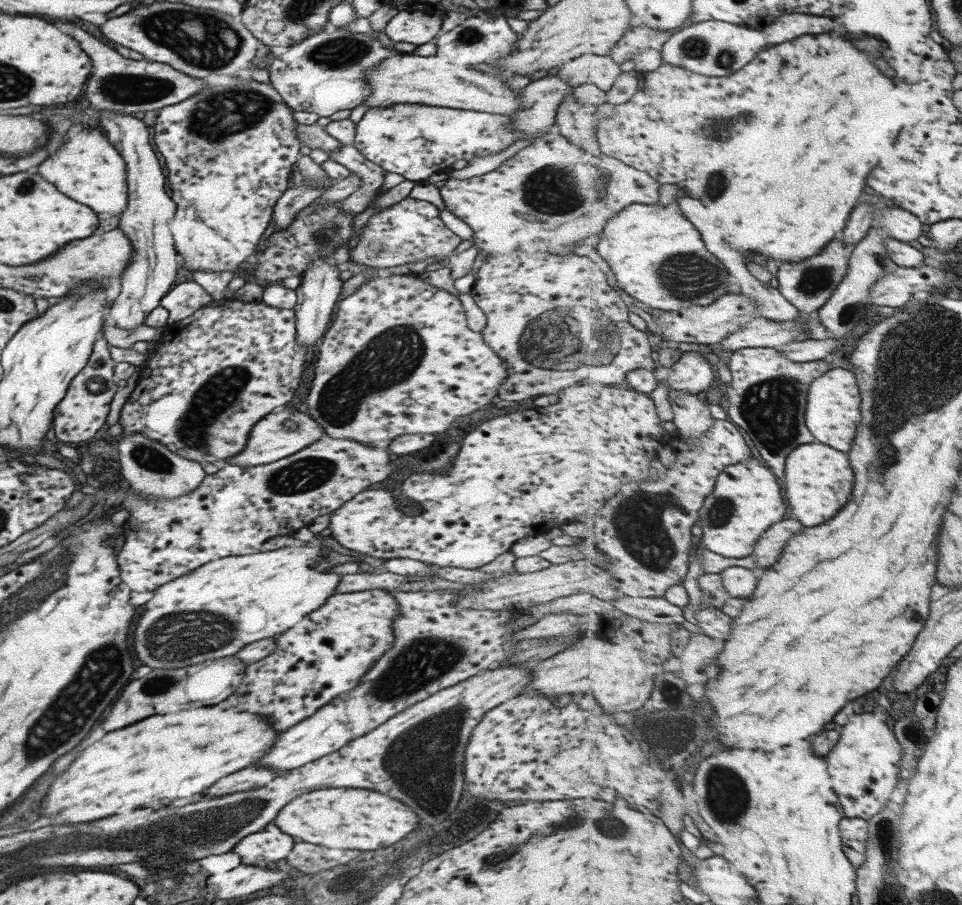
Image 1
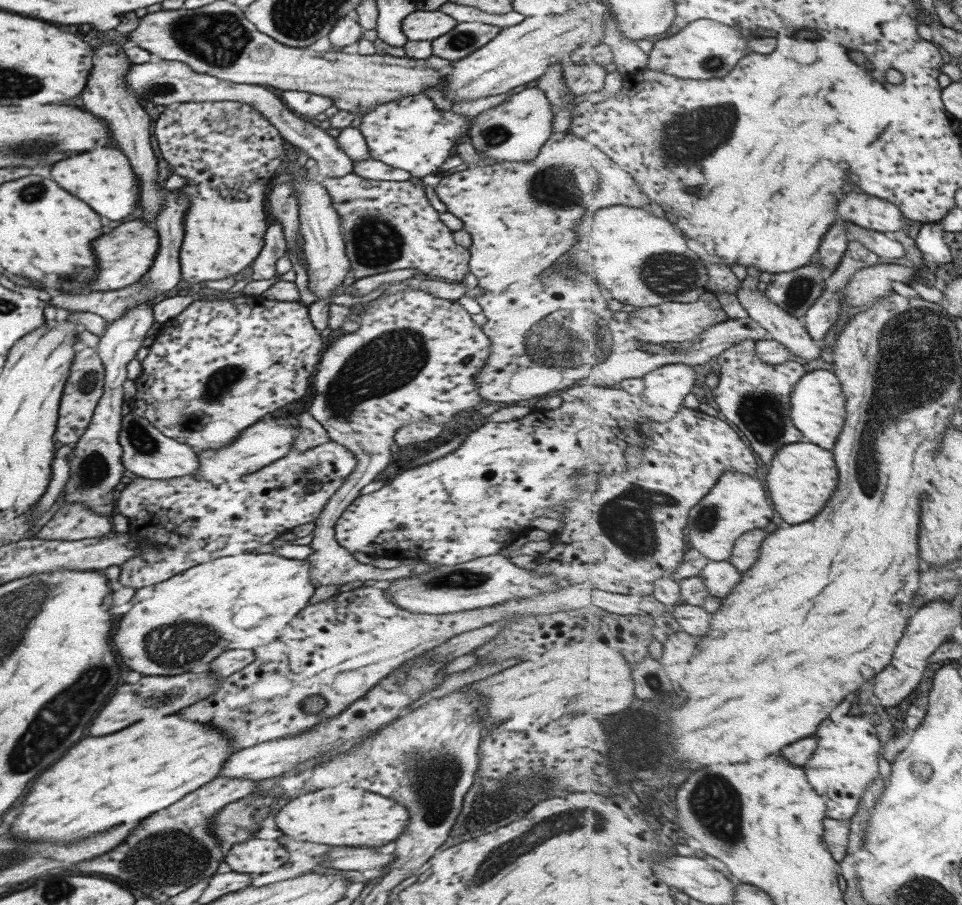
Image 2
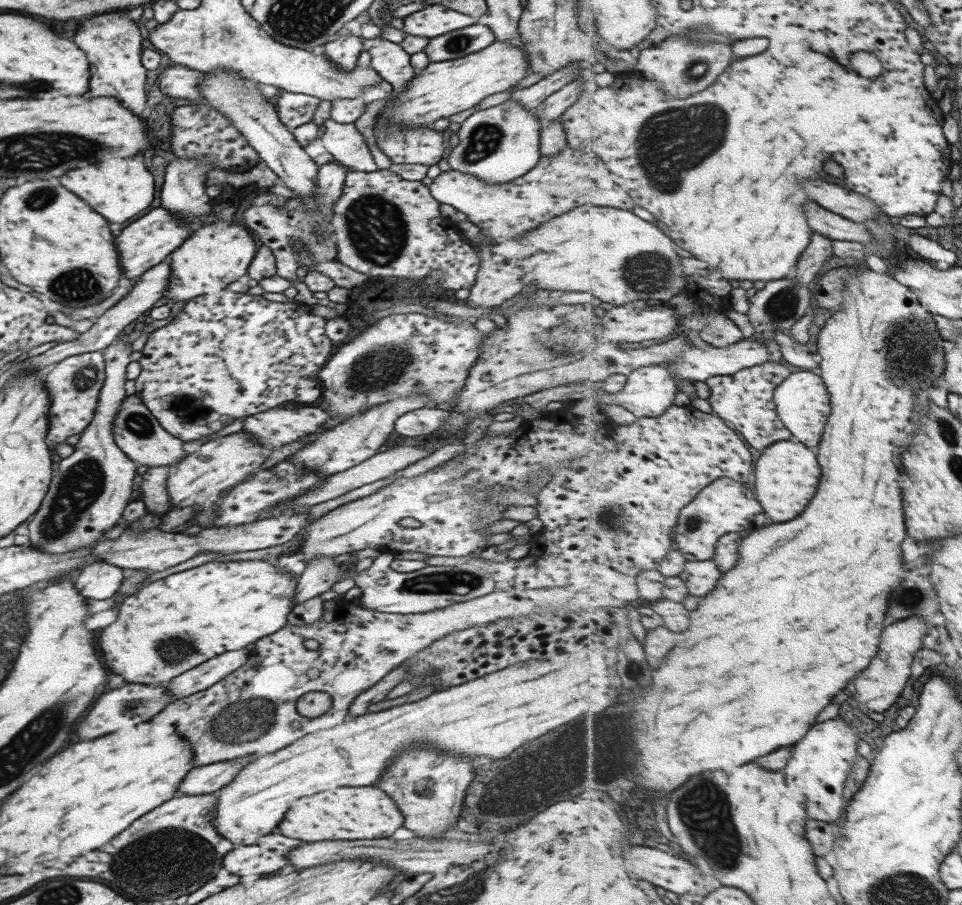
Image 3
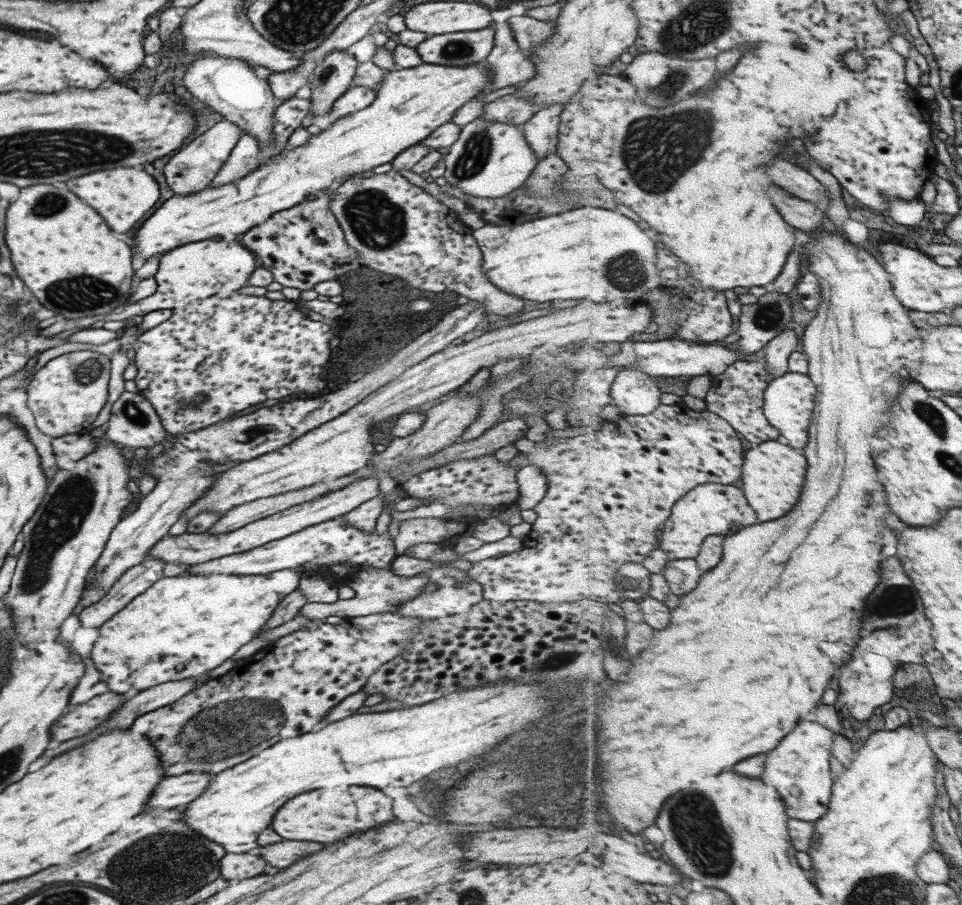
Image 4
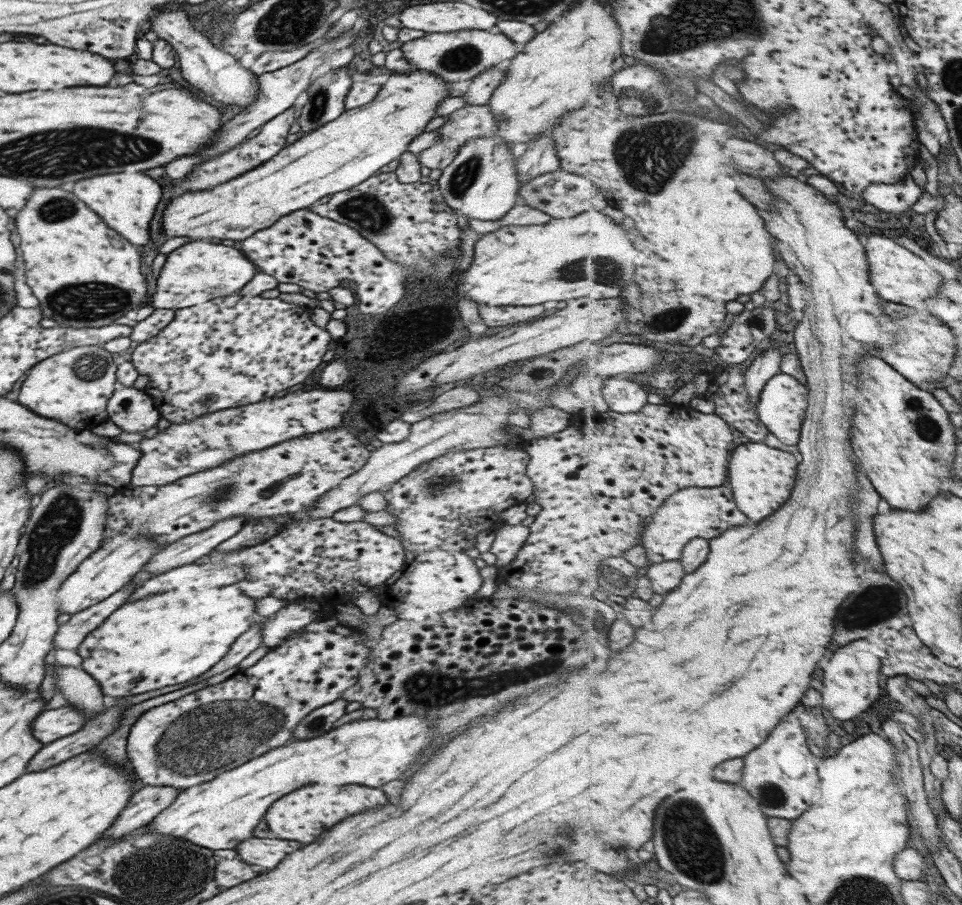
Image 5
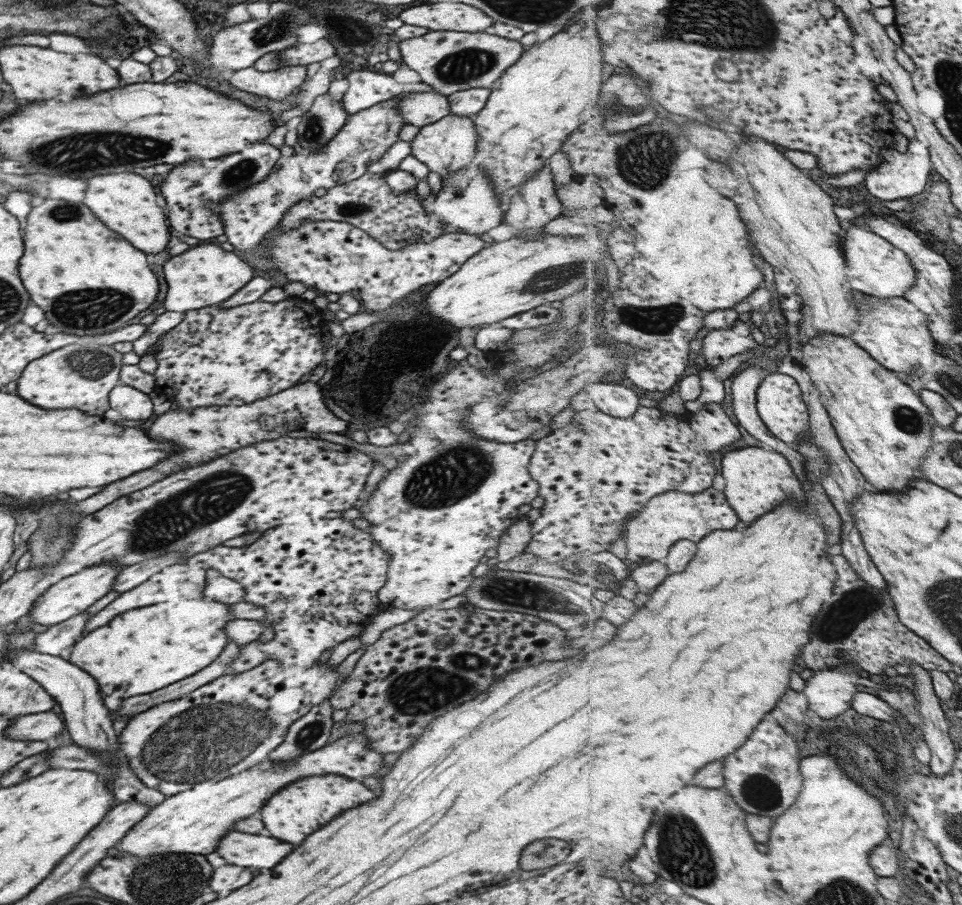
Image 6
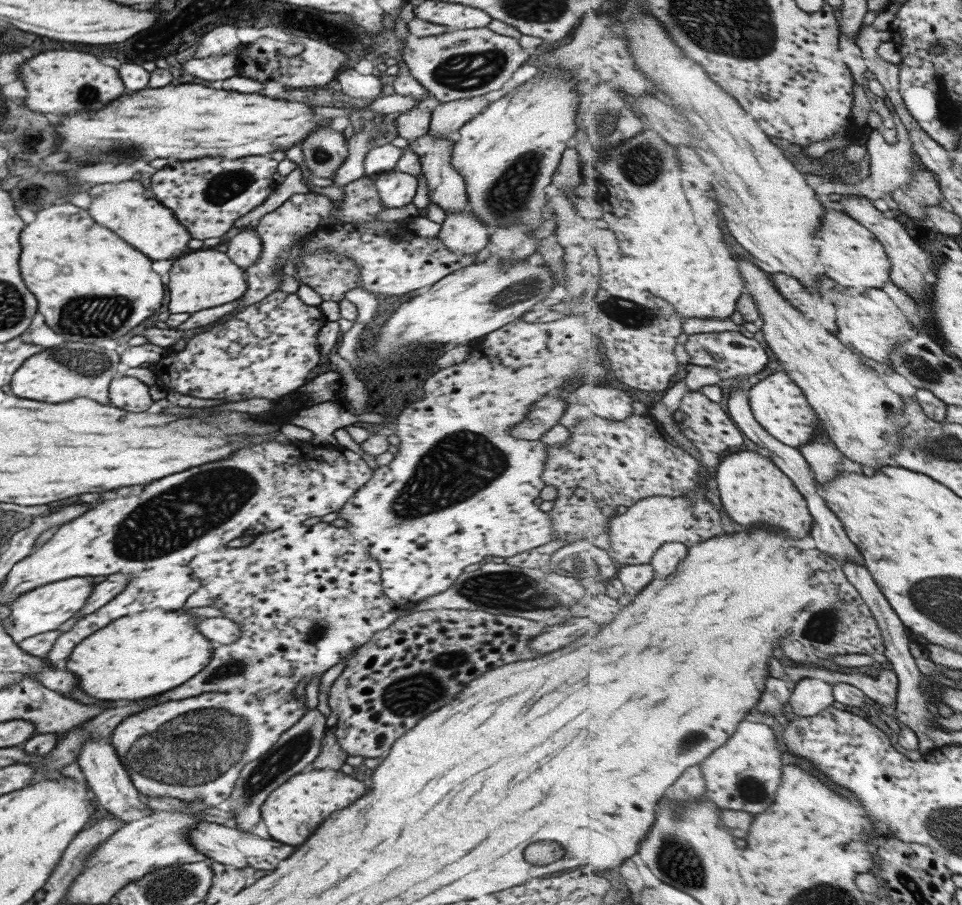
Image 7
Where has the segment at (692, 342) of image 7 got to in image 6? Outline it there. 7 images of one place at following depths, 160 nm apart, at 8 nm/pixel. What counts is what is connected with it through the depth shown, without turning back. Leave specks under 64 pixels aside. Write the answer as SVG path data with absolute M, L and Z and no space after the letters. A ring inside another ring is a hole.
M738 320L731 328L709 331L709 333L703 338L703 347L701 350L708 366L719 366L723 361L729 360L730 358L733 358L733 356L745 354L745 352L749 352L751 348L755 348L757 342L753 340L753 332L751 332L751 328L754 327L755 324L750 320L748 322Z

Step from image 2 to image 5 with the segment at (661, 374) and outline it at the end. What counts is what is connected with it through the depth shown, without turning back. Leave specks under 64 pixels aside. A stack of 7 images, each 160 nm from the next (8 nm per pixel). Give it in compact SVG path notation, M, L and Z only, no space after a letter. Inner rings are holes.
M617 376L606 380L602 388L605 402L611 411L638 413L649 404L649 391L630 377Z

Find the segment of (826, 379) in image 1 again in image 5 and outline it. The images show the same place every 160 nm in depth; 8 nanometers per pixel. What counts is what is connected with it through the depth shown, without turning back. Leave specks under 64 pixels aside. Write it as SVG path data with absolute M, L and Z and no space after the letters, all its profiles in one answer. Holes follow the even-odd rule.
M779 373L765 385L762 390L757 411L760 419L768 426L771 434L774 434L783 444L799 444L802 426L808 414L809 408L808 385L798 378L787 373Z

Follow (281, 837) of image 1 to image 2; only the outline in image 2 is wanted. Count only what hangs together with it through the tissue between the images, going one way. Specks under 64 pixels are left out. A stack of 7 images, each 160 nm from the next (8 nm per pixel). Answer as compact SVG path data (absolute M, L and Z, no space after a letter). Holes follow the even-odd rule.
M247 840L233 846L224 853L222 858L233 872L245 874L261 874L269 868L277 868L287 862L287 851L279 841L275 840Z

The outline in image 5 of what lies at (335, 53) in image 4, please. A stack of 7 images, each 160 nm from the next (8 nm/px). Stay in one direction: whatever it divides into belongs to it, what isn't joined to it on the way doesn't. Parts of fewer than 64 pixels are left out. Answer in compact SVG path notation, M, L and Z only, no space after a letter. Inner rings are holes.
M347 67L331 69L315 78L299 104L299 132L309 134L343 114L344 98L351 83Z

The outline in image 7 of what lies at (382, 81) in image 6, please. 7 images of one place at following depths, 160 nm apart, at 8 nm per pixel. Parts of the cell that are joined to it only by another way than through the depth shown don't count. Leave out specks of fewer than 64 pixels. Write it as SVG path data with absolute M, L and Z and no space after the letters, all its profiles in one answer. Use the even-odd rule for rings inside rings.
M356 68L338 71L336 86L341 93L351 98L375 98L382 91L379 77L367 74L362 75Z

